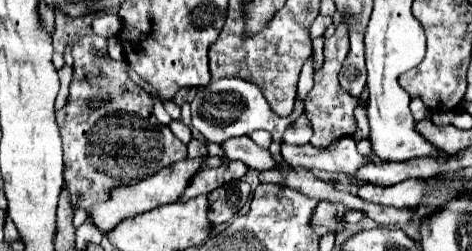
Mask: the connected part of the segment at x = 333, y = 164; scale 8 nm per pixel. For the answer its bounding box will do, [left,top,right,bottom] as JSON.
[281,137,375,173]

